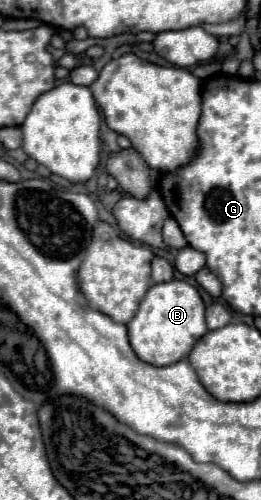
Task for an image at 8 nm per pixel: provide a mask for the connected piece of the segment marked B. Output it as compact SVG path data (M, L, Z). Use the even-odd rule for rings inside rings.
M184 280L154 284L138 306L136 316L128 322L130 346L136 356L154 366L174 364L190 354L190 348L208 332L204 322L204 302L194 286Z

